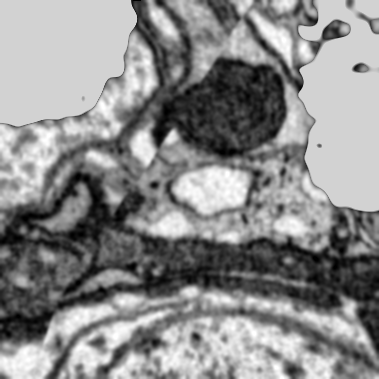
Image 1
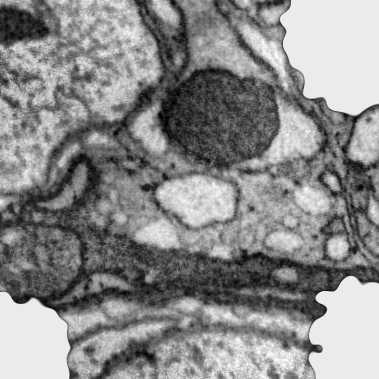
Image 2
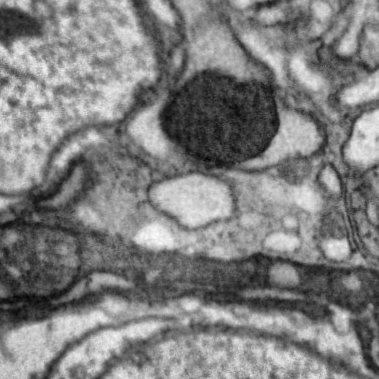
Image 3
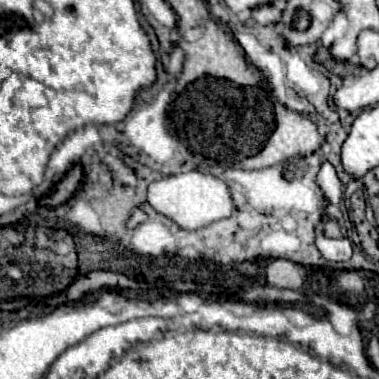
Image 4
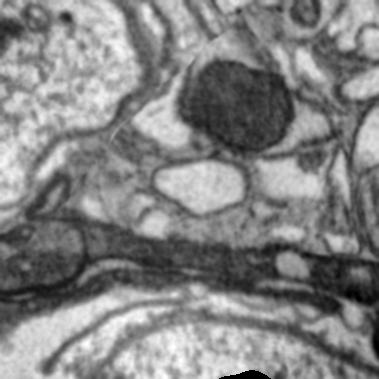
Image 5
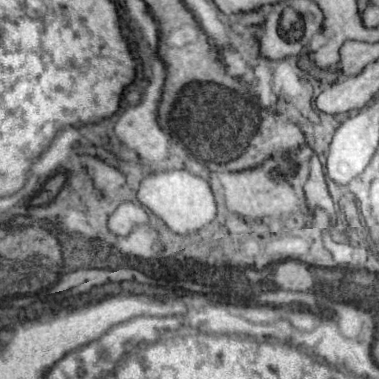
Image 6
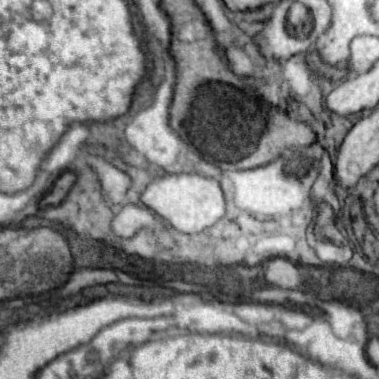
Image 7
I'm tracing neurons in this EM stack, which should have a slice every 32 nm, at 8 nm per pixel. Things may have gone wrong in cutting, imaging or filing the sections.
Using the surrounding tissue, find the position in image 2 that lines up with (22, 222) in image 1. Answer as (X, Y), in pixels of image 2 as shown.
(27, 205)

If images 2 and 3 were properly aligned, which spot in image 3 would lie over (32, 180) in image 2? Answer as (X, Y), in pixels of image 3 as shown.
(32, 180)

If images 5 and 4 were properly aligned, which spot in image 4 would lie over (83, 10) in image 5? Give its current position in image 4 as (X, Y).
(87, 0)

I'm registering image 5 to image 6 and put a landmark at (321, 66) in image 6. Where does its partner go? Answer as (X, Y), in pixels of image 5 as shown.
(338, 54)

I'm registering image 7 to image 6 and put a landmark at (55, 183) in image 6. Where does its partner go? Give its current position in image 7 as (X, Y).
(66, 181)

